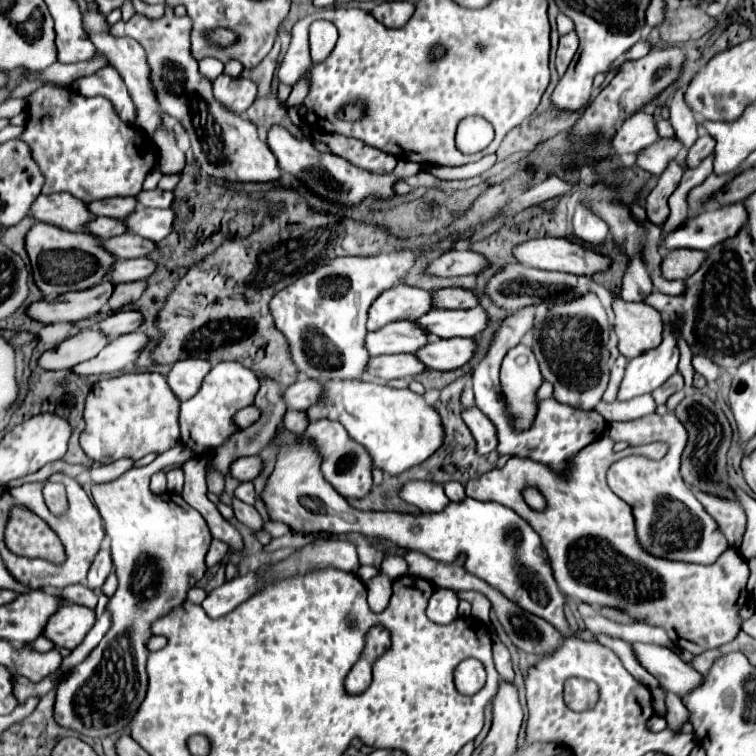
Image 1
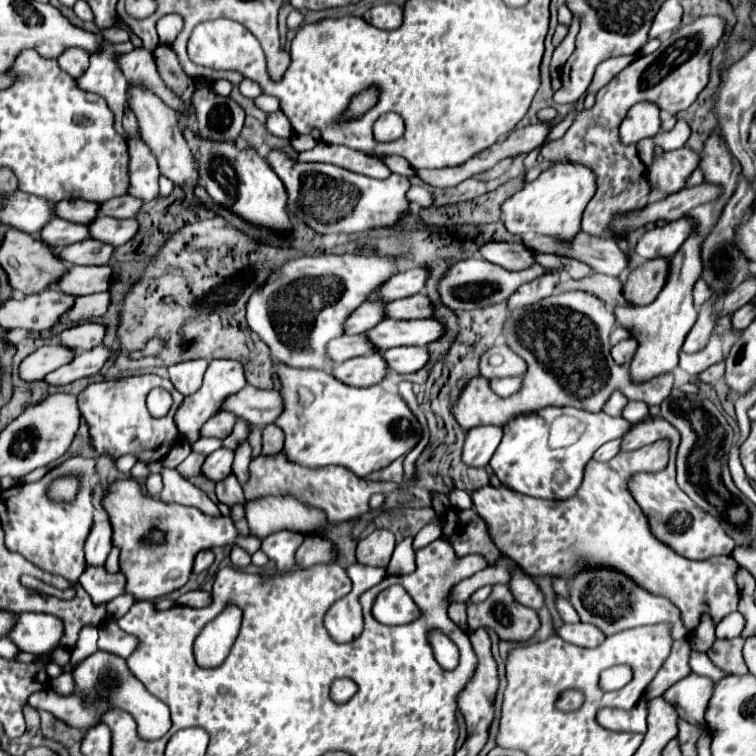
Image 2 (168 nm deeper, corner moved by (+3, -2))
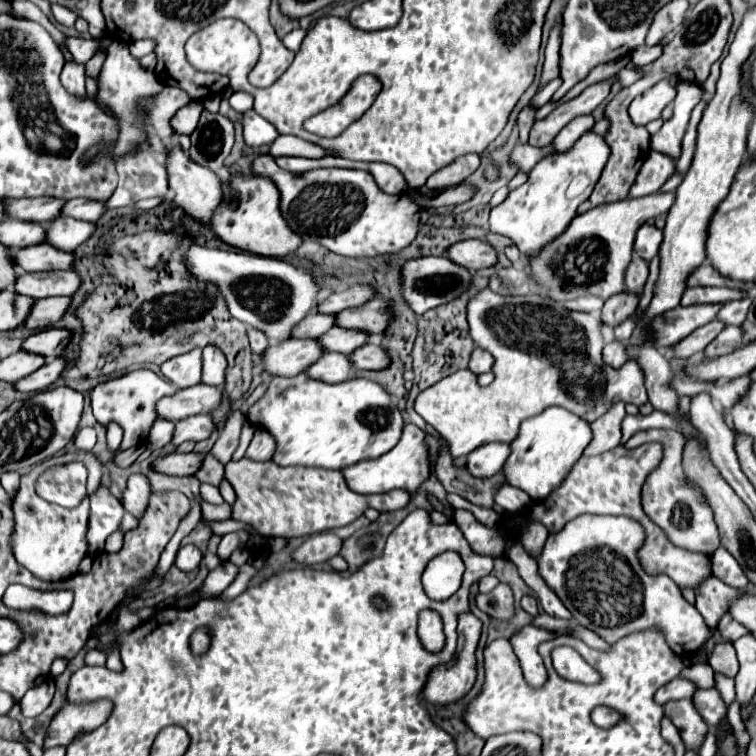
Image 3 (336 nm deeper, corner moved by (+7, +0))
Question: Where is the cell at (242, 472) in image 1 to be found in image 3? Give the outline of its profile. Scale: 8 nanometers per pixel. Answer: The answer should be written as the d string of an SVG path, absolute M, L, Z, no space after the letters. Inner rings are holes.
M171 452L157 456L151 462L151 468L161 474L169 476L191 476L197 472L197 464L201 462L199 454L181 454L181 452Z

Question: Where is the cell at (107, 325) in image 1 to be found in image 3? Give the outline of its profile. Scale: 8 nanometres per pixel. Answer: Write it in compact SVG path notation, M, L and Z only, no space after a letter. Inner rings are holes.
M47 328L47 330L35 332L29 338L25 338L21 348L25 352L45 356L45 360L49 362L61 354L61 350L67 346L69 338L71 338L71 334L63 328Z

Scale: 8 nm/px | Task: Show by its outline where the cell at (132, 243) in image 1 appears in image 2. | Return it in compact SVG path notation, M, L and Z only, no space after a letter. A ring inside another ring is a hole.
M85 240L85 242L77 242L73 246L67 246L63 250L57 250L57 254L61 258L65 258L65 262L73 264L109 264L111 254L113 254L113 246L99 242L99 240Z

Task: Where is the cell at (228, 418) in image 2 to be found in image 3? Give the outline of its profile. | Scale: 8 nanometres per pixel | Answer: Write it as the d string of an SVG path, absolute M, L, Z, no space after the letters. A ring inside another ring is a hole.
M207 414L183 418L183 420L175 422L175 430L173 430L171 444L179 446L179 444L185 442L185 440L193 440L193 442L205 440L205 438L209 438L209 434L213 432L213 428L215 428L215 424L213 424L211 416L207 416Z

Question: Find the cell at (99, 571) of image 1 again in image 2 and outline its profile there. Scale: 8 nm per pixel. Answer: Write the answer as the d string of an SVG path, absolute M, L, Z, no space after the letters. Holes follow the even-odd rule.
M99 522L93 526L85 542L85 560L87 566L105 566L105 560L111 552L111 524Z

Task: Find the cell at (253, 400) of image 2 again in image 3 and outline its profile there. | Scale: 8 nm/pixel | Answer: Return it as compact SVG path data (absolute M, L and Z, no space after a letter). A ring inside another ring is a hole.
M197 384L177 390L173 396L163 396L155 404L155 412L163 420L181 420L193 414L211 414L223 398L221 388L209 384Z

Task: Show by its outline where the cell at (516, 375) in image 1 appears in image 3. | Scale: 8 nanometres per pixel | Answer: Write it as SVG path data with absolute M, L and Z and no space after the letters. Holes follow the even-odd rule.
M475 348L471 352L471 358L469 358L469 370L473 374L483 374L483 372L489 372L491 370L491 364L493 364L493 358L483 350L483 348Z

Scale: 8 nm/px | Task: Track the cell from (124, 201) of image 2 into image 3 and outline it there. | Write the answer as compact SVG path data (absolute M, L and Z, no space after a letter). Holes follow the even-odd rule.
M69 200L65 202L65 208L61 210L63 216L71 216L75 220L85 220L85 222L95 222L101 218L101 214L105 212L103 202L91 202L91 200Z

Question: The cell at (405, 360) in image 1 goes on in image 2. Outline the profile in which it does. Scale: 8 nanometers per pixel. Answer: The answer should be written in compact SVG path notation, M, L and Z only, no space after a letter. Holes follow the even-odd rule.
M373 352L361 358L351 358L349 362L335 366L331 372L335 378L349 386L373 386L387 376L389 366L385 364L381 352Z

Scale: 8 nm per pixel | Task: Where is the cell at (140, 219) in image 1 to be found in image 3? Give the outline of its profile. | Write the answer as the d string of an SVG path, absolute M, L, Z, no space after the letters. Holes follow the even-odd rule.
M57 216L45 226L45 242L49 242L57 250L71 252L81 242L85 242L95 230L93 222L81 222L67 216Z

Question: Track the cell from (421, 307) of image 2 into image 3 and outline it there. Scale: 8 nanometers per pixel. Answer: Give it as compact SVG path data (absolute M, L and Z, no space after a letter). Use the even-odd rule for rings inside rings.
M369 300L367 304L347 308L335 314L335 326L347 330L361 330L369 334L381 334L383 328L389 324L389 310L387 302L383 300Z

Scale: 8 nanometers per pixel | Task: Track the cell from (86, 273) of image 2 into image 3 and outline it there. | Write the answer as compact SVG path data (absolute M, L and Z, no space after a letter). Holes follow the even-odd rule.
M73 270L65 272L19 272L15 278L15 294L29 298L49 298L49 296L73 296L79 288L79 276Z

